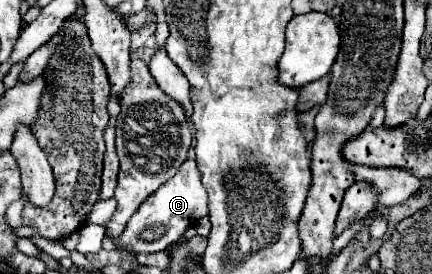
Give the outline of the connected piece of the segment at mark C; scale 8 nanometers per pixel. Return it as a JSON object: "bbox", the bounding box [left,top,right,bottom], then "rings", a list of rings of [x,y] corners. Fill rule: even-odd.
{"bbox":[114,159,208,255],"rings":[[[186,159],[180,171],[168,183],[164,183],[164,187],[160,187],[148,199],[148,203],[144,203],[136,211],[136,215],[132,215],[126,231],[118,239],[114,239],[114,243],[120,247],[120,253],[124,251],[128,251],[130,255],[158,253],[174,245],[184,235],[184,231],[196,225],[196,221],[204,215],[208,215],[208,195],[200,181],[200,171],[196,167],[196,161]]]}

